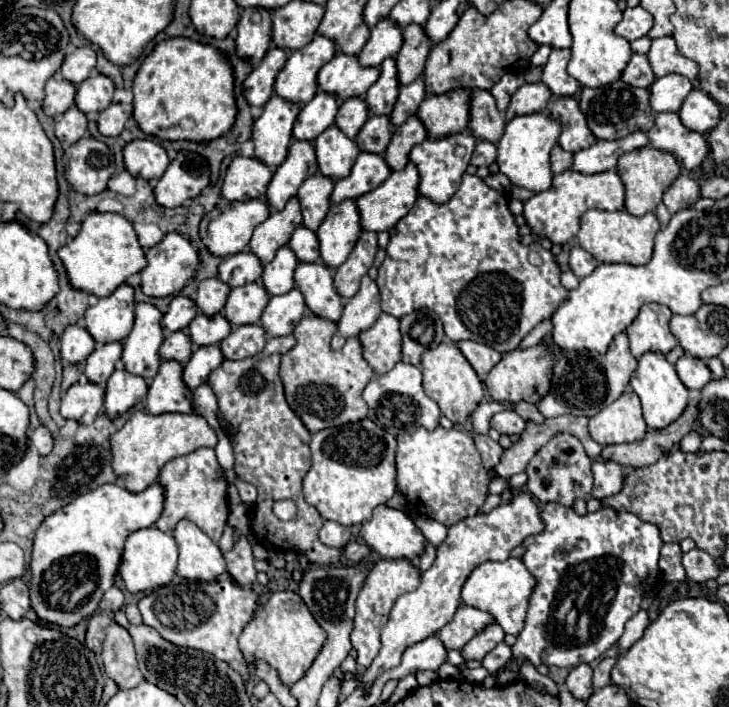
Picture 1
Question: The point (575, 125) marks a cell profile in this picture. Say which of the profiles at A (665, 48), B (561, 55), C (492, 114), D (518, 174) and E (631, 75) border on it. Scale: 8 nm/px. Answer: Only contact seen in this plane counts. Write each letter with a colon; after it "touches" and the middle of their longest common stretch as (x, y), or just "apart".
A: apart
B: touches (564, 96)
C: apart
D: touches (557, 122)
E: apart

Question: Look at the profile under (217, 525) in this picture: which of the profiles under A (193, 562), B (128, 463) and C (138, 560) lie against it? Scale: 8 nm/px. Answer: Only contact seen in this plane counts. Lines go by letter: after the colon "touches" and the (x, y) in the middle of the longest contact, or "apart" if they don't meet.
A: touches (198, 527)
B: touches (180, 456)
C: touches (162, 530)

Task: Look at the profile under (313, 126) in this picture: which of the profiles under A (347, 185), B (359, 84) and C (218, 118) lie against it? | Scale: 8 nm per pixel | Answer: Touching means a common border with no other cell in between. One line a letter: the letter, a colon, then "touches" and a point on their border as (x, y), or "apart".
A: apart
B: touches (329, 94)
C: apart

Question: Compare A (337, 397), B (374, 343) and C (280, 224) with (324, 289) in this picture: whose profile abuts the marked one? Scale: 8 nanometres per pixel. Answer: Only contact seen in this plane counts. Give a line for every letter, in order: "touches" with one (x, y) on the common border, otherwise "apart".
A: touches (321, 317)
B: apart
C: apart

